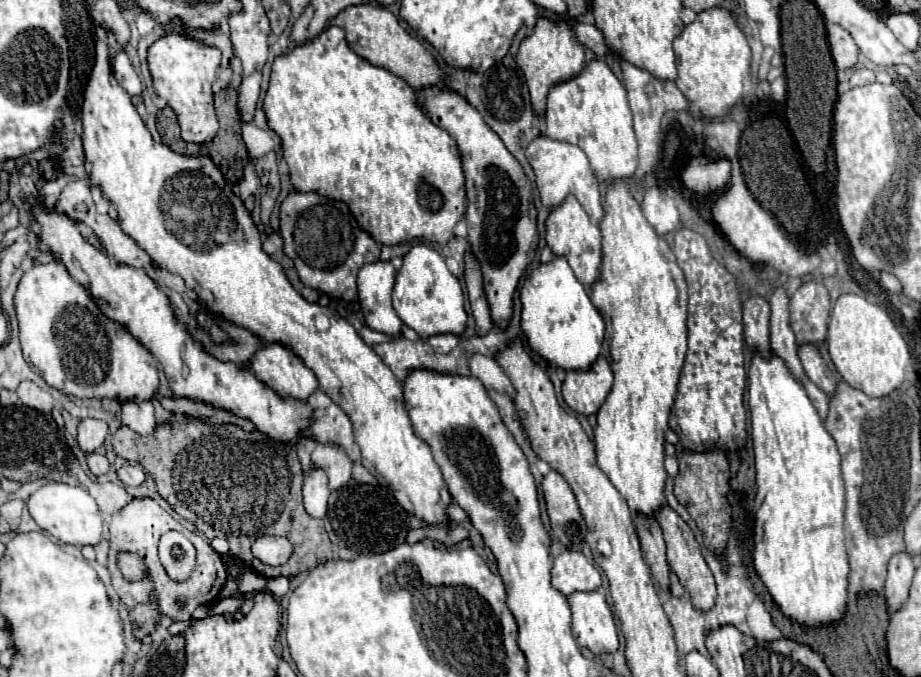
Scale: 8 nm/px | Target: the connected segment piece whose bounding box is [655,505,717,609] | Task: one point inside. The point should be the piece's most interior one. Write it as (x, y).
(684, 555)

